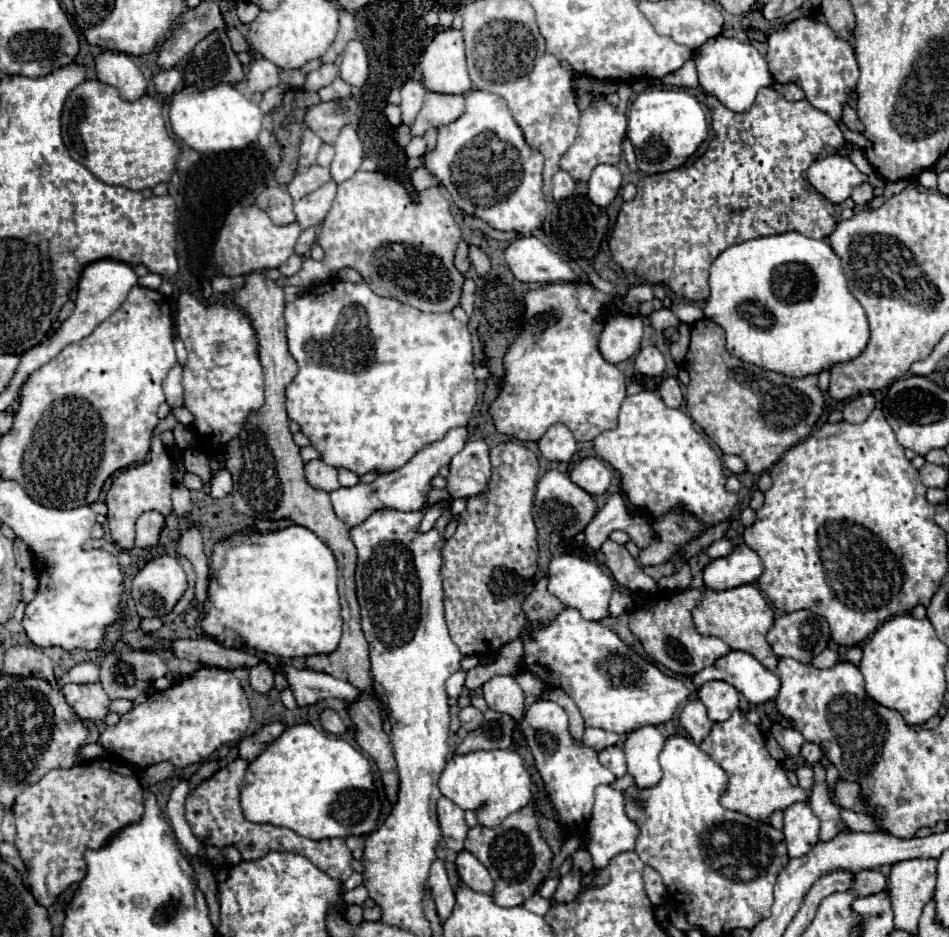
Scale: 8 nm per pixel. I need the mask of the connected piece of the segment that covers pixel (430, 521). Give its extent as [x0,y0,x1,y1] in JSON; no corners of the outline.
[418,502,446,532]

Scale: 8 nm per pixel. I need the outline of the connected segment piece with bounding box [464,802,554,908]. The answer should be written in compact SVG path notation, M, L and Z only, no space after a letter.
M530 802L518 812L510 814L500 826L496 828L486 828L482 824L476 824L474 828L468 830L468 836L464 840L464 850L474 854L486 870L494 876L496 888L494 888L494 902L506 908L520 906L524 900L528 900L538 884L544 880L544 876L550 872L552 866L552 850L546 844L546 840L540 836L538 828L538 804Z

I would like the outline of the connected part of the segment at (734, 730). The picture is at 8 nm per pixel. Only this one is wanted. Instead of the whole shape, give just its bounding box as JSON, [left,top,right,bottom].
[700,708,808,822]

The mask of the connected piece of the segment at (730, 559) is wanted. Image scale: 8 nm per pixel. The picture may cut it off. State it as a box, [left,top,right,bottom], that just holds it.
[704,544,762,590]

